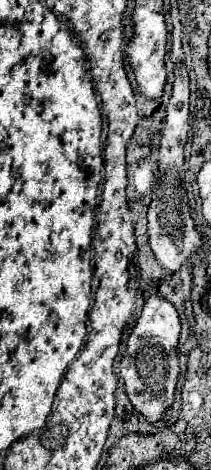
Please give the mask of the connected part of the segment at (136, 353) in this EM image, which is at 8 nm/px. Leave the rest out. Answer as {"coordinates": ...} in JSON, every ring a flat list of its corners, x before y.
{"coordinates":[[148,295,136,325,128,335,126,355,120,359,120,377,124,379,124,389,134,409,150,423,160,421,174,399,178,381,178,333,180,319,174,305,160,295]]}

